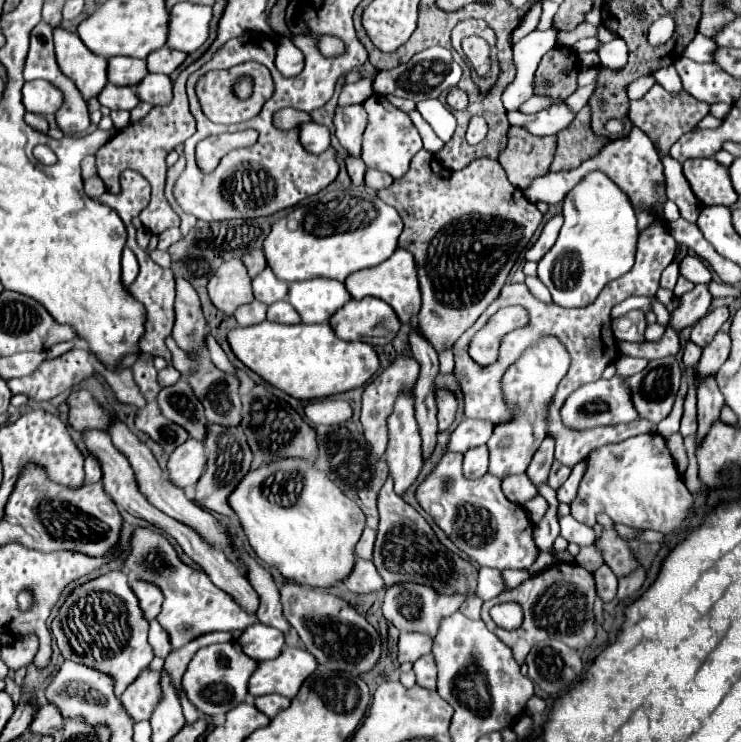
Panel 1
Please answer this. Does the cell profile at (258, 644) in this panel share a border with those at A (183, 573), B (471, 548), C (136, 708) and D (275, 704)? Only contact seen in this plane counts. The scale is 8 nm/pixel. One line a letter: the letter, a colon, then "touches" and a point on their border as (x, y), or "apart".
A: touches (250, 625)
B: apart
C: apart
D: apart

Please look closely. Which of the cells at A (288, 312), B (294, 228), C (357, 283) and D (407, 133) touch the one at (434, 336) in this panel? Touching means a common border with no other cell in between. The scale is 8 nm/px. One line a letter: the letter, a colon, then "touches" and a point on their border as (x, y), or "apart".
A: apart
B: touches (397, 212)
C: touches (417, 278)
D: touches (409, 165)

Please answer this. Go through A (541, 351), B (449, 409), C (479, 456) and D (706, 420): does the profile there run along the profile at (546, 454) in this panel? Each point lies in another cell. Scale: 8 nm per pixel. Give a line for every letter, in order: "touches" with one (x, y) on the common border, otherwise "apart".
A: touches (534, 454)
B: apart
C: apart
D: apart

